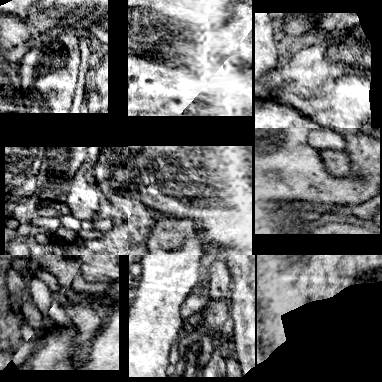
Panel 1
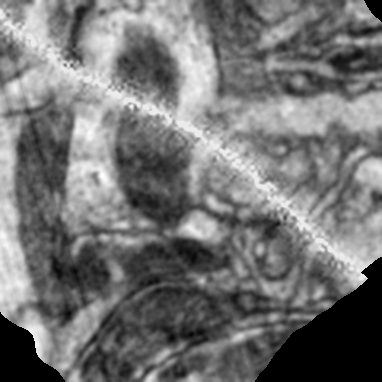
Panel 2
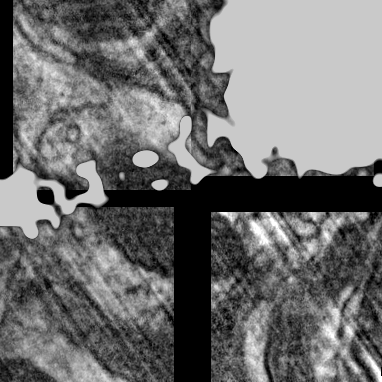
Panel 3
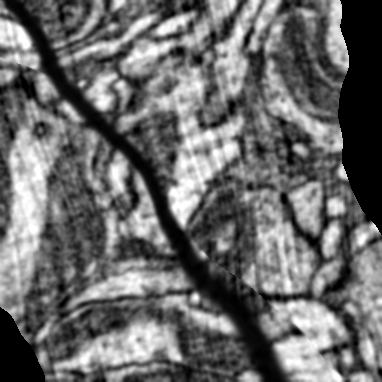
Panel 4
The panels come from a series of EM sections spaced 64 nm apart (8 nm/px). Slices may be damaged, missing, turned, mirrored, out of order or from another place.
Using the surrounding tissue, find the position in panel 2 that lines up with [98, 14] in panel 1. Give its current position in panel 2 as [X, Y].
[34, 223]

